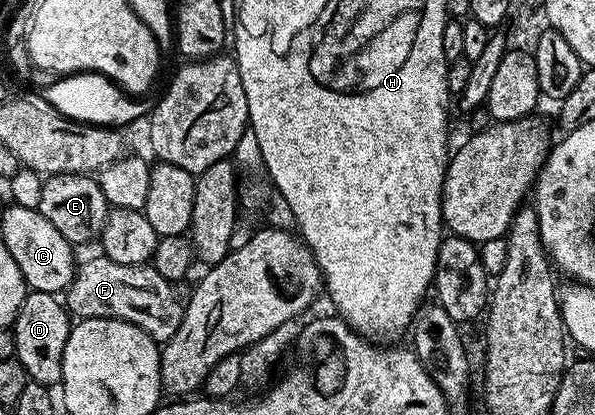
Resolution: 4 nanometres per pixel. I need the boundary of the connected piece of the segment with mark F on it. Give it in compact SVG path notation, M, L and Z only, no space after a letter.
M114 257L91 258L87 263L80 265L75 271L75 279L71 282L71 287L65 291L65 305L76 319L84 318L116 318L125 320L137 328L141 328L147 335L157 343L169 342L177 332L177 328L183 319L181 309L181 298L175 295L176 287L165 280L155 271L154 265L130 266L121 264Z

